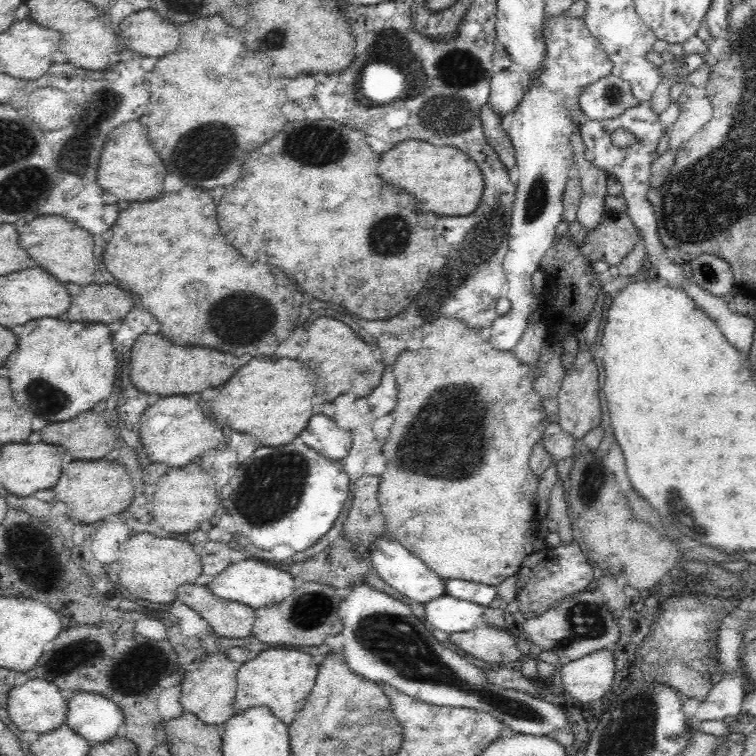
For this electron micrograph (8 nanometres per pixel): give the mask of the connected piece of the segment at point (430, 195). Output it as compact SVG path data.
M408 139L400 142L386 154L382 154L378 168L382 180L406 188L420 200L424 212L434 212L438 216L468 216L480 202L484 181L476 162L456 147L434 146L422 140Z

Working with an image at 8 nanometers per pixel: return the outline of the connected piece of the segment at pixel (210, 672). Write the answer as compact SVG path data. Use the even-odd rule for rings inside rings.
M208 653L200 670L186 671L181 680L181 705L204 724L217 725L234 715L238 666L226 653Z

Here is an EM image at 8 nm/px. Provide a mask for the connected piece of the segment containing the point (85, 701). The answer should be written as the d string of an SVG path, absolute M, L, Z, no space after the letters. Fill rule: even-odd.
M77 692L67 703L69 707L66 713L66 725L85 738L91 747L114 737L123 736L124 715L113 700L96 693Z

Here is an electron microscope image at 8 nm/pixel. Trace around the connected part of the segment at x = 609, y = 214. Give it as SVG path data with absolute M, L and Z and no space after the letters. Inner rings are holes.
M607 193L600 222L592 230L586 230L581 253L592 263L603 260L611 266L618 265L636 242L638 232L629 217L626 199L621 194Z

